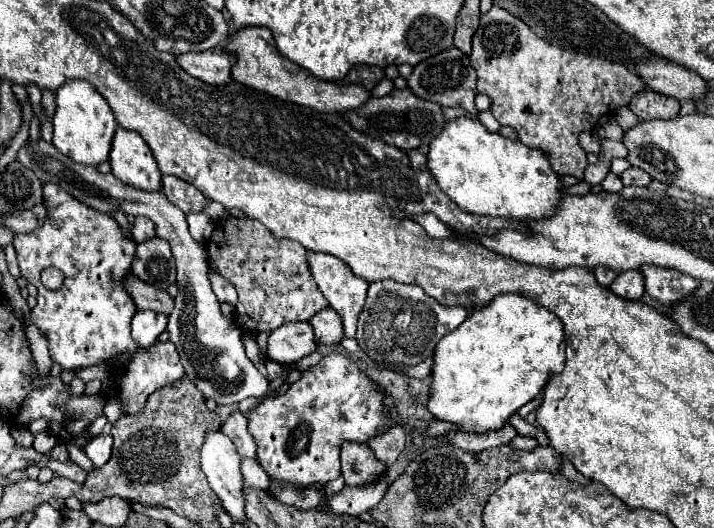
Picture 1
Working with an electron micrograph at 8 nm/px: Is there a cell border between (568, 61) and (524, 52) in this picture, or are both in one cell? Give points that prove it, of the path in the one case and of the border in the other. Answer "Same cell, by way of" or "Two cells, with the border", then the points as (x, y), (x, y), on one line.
Same cell, by way of (562, 61), (556, 57)

